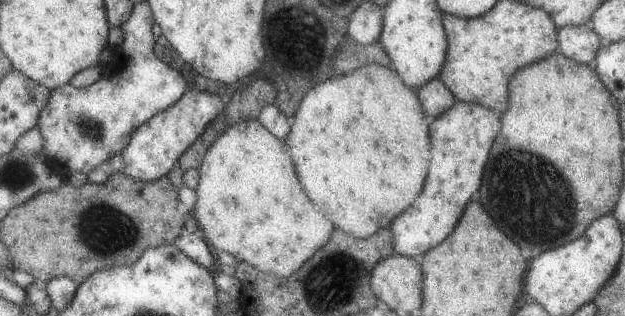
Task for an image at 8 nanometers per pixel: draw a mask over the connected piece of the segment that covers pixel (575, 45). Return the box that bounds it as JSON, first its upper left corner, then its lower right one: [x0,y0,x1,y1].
[558,25,605,65]

